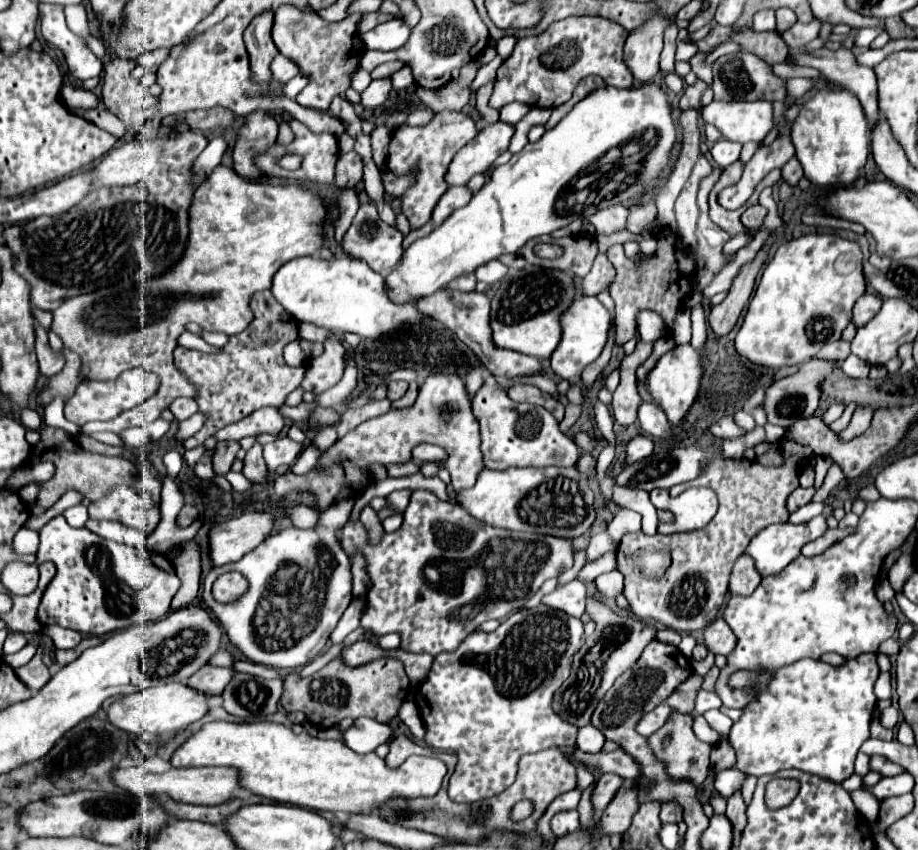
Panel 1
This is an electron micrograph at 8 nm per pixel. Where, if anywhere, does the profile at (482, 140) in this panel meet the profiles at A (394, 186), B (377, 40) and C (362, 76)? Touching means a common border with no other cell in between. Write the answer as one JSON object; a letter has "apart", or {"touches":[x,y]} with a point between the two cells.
{"A":"apart","B":"apart","C":"apart"}

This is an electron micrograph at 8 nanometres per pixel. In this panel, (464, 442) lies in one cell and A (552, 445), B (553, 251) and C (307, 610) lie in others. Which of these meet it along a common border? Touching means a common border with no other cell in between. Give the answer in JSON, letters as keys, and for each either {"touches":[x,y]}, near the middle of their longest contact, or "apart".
{"A":{"touches":[479,434]},"B":"apart","C":{"touches":[336,502]}}

